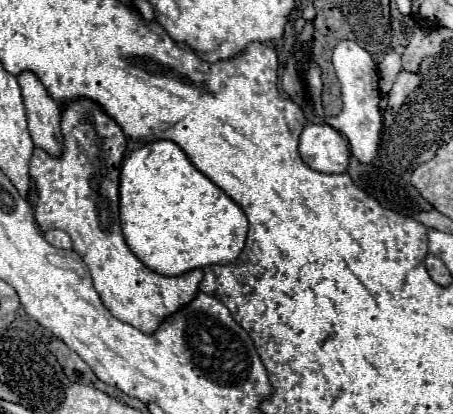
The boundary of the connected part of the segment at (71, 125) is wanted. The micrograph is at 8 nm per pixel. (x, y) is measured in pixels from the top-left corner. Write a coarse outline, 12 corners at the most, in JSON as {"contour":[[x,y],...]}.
{"contour":[[96,101],[62,107],[38,147],[36,223],[62,229],[116,319],[154,333],[202,271],[166,277],[118,217],[128,145]]}

